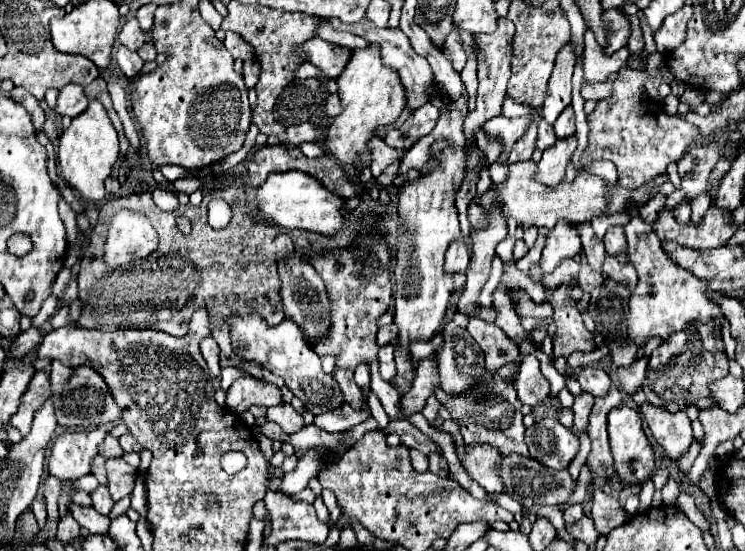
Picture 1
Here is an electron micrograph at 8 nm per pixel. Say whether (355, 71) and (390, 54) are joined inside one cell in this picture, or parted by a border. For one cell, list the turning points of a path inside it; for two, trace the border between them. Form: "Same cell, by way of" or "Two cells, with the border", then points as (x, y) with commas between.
Two cells, with the border (369, 45), (376, 45), (380, 51), (383, 65), (399, 74), (402, 88), (405, 90), (406, 108)

